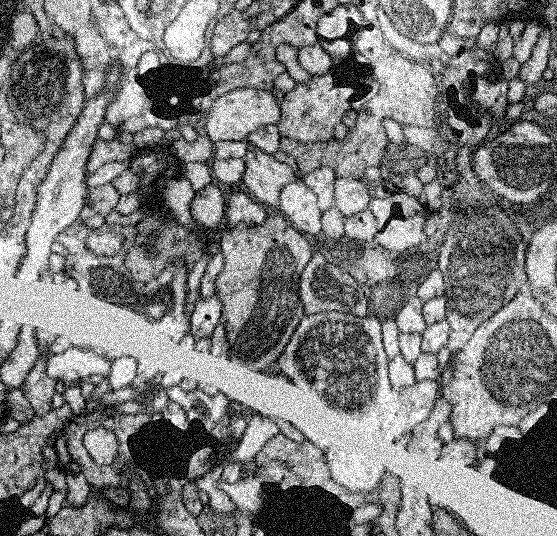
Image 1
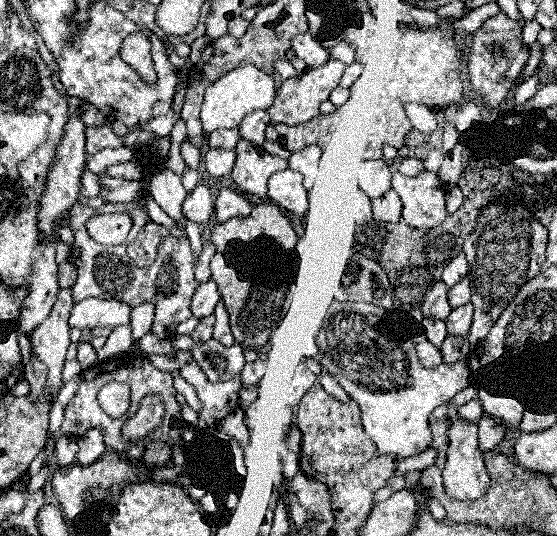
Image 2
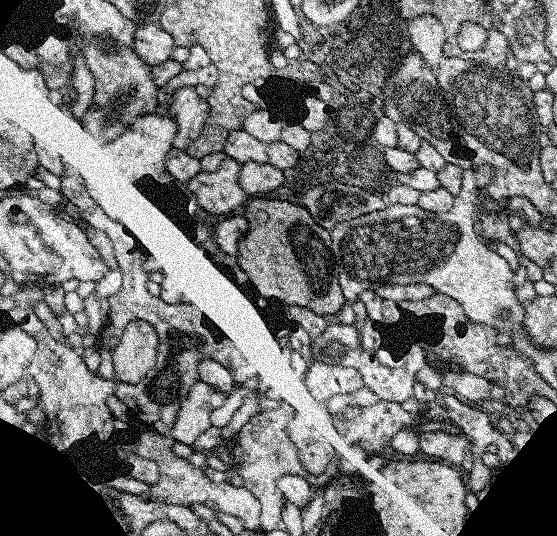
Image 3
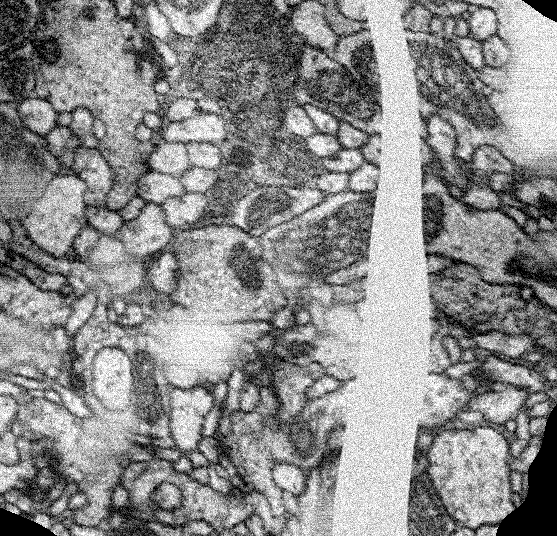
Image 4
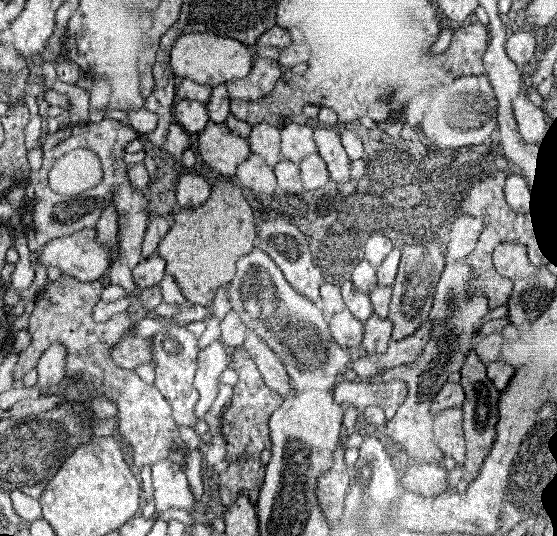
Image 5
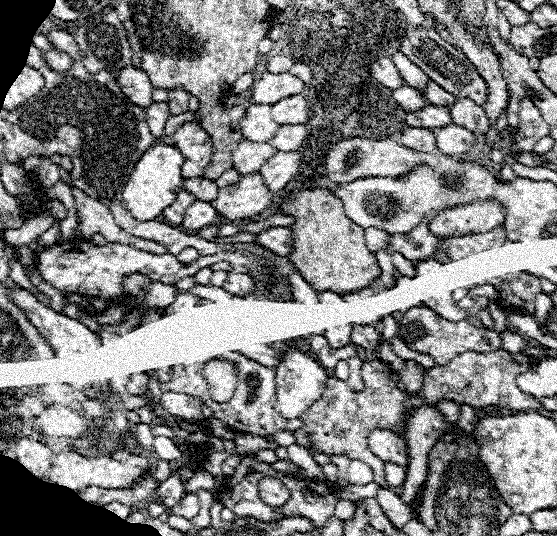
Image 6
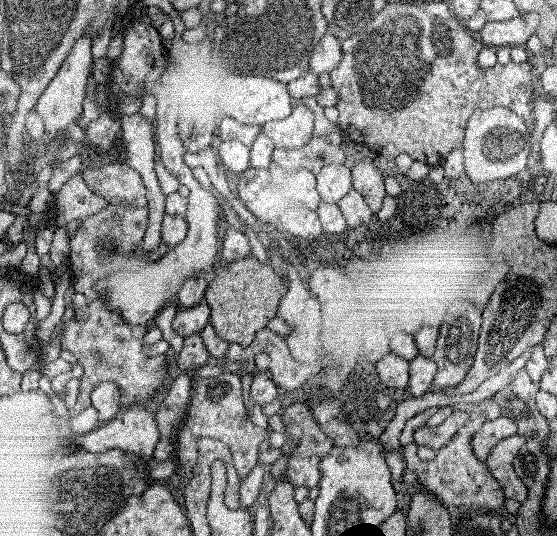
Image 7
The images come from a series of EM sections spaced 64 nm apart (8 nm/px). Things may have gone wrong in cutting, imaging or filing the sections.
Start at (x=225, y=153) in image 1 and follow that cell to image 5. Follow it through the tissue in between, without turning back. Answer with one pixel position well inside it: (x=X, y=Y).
(x=189, y=91)

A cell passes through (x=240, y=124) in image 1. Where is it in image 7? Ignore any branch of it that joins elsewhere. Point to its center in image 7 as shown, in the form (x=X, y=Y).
(x=252, y=100)

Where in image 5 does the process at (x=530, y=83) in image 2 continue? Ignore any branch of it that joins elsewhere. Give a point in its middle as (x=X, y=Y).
(x=415, y=111)

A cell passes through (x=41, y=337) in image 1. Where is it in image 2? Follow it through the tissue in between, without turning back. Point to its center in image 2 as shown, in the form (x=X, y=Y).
(x=67, y=274)

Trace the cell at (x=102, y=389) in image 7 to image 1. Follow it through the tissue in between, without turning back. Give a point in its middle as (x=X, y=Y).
(x=79, y=491)

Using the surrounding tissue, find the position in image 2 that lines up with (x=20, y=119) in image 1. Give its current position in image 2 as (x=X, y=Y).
(x=7, y=111)

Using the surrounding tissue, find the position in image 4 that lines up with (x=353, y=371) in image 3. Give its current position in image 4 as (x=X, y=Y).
(x=315, y=364)

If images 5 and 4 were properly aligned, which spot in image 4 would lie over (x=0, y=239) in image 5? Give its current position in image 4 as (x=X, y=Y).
(x=154, y=472)

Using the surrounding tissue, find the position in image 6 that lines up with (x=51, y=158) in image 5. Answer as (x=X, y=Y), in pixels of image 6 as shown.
(x=199, y=395)

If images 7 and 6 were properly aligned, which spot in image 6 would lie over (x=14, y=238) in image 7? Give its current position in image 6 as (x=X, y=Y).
(x=199, y=470)

